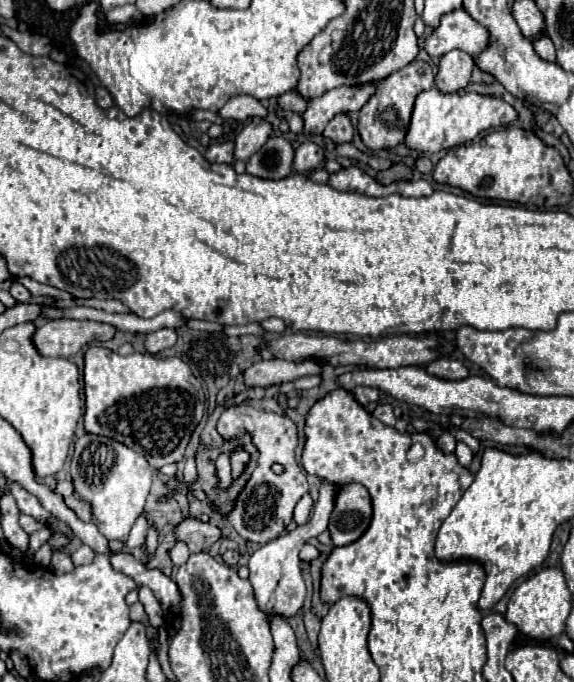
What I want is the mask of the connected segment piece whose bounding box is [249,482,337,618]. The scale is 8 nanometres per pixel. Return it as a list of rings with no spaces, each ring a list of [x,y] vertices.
[[[323,482],[321,484],[321,492],[319,492],[319,500],[315,504],[313,516],[307,524],[297,526],[293,532],[285,532],[279,538],[263,544],[259,550],[255,550],[249,558],[249,582],[253,584],[255,590],[255,600],[259,604],[259,608],[265,614],[281,614],[285,618],[293,616],[299,612],[299,608],[303,606],[305,600],[305,582],[301,576],[301,568],[299,568],[299,550],[303,548],[303,544],[321,534],[327,528],[329,522],[329,512],[333,510],[333,492],[337,490],[337,484],[331,482]]]

